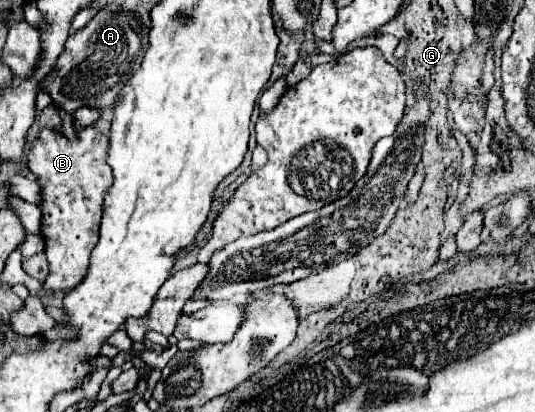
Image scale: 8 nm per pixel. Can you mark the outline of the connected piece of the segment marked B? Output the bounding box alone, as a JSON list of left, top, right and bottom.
[27,129,113,291]

